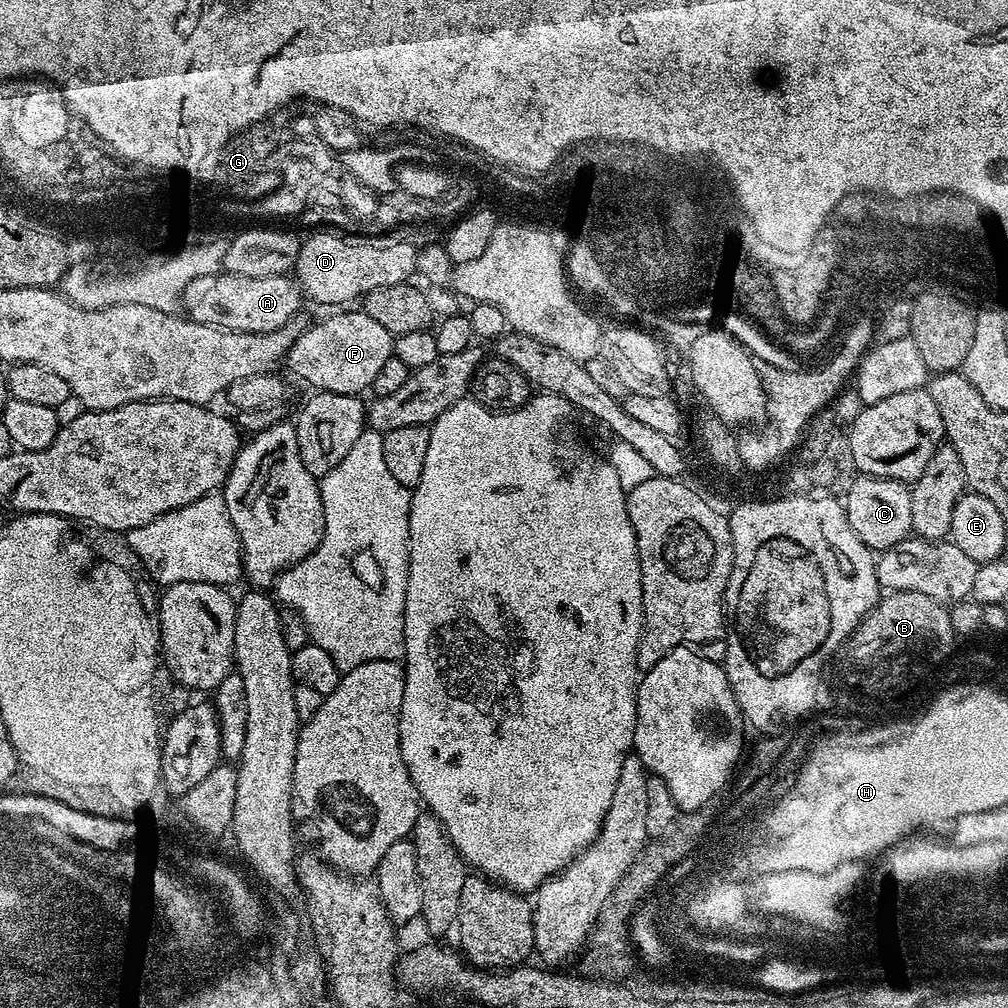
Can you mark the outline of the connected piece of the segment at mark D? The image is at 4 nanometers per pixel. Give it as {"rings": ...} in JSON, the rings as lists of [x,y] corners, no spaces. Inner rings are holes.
{"rings":[[[325,230],[326,232],[316,232],[313,234],[309,240],[305,239],[300,245],[300,256],[297,258],[294,267],[294,280],[298,285],[301,293],[309,300],[317,300],[320,304],[340,304],[336,306],[348,306],[351,300],[359,301],[361,298],[365,297],[369,292],[374,291],[376,288],[384,288],[394,286],[395,284],[405,283],[409,279],[410,274],[413,275],[417,271],[416,269],[416,254],[417,245],[412,245],[408,240],[395,240],[395,235],[392,234],[368,234],[372,236],[364,236],[366,234],[345,234],[340,230]]]}

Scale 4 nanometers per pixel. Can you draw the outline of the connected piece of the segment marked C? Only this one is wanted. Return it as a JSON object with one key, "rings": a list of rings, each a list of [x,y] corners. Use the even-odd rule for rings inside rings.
{"rings":[[[860,474],[848,488],[842,503],[848,512],[854,534],[858,534],[858,538],[862,538],[864,545],[871,548],[873,553],[879,554],[913,535],[910,518],[911,497],[912,493],[905,481]]]}

